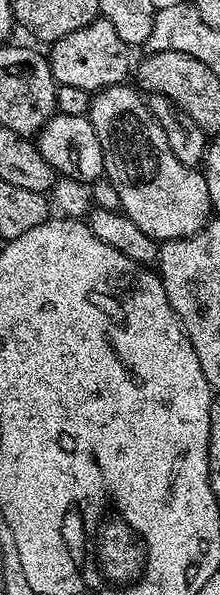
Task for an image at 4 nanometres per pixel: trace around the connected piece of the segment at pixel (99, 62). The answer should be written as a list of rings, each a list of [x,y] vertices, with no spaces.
[[[101,18],[88,26],[80,26],[80,30],[72,30],[72,34],[64,34],[64,38],[53,41],[51,48],[54,49],[48,52],[48,59],[55,85],[76,86],[93,94],[123,83],[126,75],[132,72],[131,49],[122,41],[120,34],[116,34],[116,26]]]

